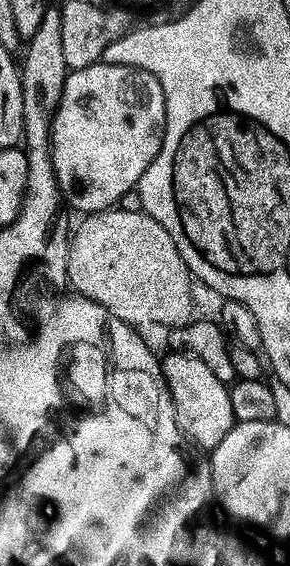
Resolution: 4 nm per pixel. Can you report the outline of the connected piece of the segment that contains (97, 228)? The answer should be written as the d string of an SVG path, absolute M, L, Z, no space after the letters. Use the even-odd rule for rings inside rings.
M113 208L87 215L83 221L72 235L68 265L68 281L77 295L102 304L133 328L175 328L193 321L194 279L186 278L186 260L182 260L174 236L158 220L146 213Z

